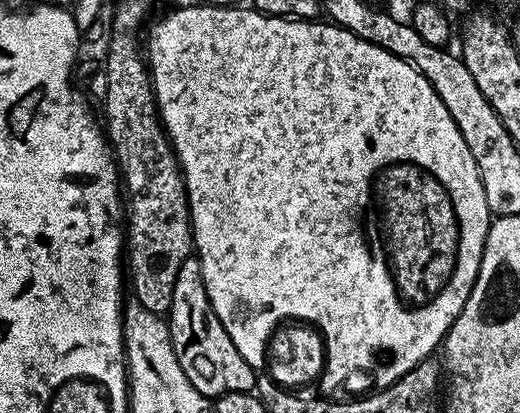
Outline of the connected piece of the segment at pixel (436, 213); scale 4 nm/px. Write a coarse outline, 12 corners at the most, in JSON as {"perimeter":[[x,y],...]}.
{"perimeter":[[417,164],[379,177],[396,290],[428,304],[460,231],[440,180]]}

